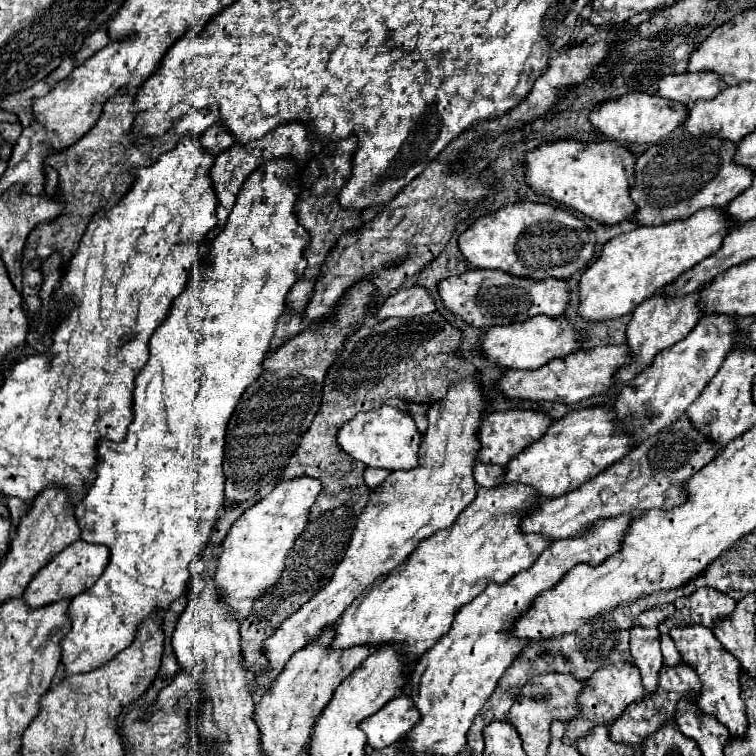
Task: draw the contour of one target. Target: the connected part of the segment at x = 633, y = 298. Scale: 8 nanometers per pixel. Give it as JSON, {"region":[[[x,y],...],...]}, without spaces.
{"region":[[[699,210],[683,222],[667,222],[667,226],[637,226],[633,232],[611,238],[597,262],[581,276],[579,314],[589,320],[611,320],[631,314],[643,300],[661,292],[669,282],[677,280],[685,270],[705,260],[721,248],[723,238],[733,226],[733,218],[725,210]]]}

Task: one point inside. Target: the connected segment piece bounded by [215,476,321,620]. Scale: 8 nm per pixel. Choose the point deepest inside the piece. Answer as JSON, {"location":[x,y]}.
{"location":[252,555]}

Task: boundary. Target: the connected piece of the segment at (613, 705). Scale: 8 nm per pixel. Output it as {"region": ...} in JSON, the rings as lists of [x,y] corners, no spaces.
{"region":[[[615,662],[609,666],[603,666],[599,670],[593,672],[591,678],[587,678],[583,682],[583,690],[579,694],[579,704],[581,704],[581,712],[579,716],[575,716],[565,730],[563,742],[567,744],[575,744],[579,738],[583,738],[589,730],[593,730],[595,726],[609,726],[611,722],[615,722],[615,718],[619,718],[619,714],[635,700],[641,700],[645,696],[645,688],[641,684],[641,676],[639,676],[639,668],[633,664],[625,664],[625,662]]]}

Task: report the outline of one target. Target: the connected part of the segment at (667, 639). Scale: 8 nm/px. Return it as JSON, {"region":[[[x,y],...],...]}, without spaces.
{"region":[[[661,634],[661,652],[663,652],[663,660],[667,666],[675,666],[681,662],[681,656],[669,634]]]}

